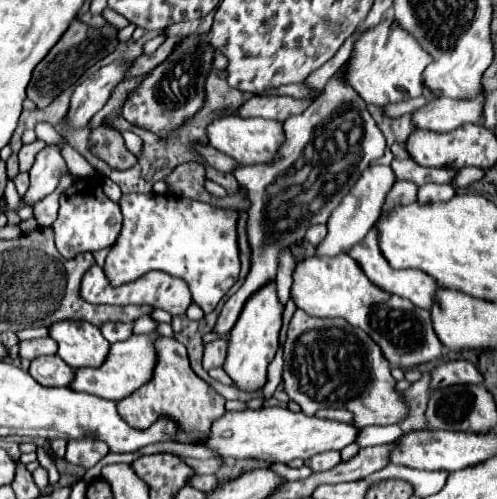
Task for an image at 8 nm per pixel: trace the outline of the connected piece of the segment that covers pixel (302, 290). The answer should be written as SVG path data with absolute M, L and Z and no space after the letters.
M345 253L337 255L337 259L307 257L303 263L297 263L291 295L295 297L297 307L311 317L341 317L353 327L367 331L393 367L409 369L437 361L443 355L443 343L433 331L431 311L419 309L411 301L375 287L367 275L363 275L359 263Z

